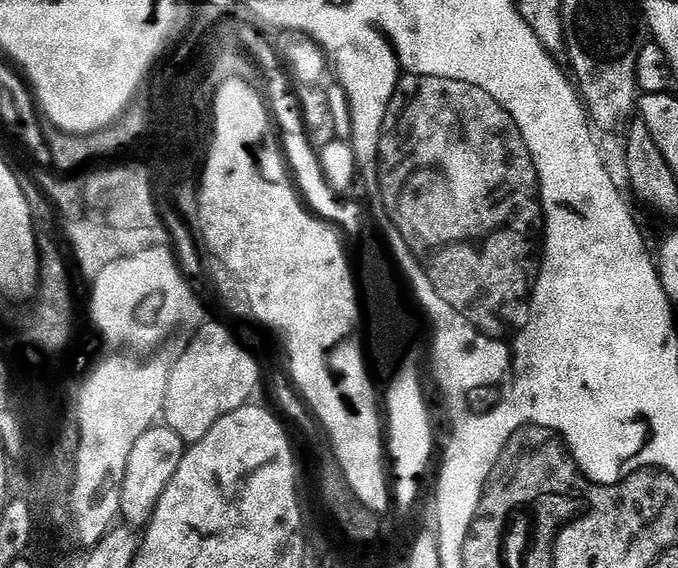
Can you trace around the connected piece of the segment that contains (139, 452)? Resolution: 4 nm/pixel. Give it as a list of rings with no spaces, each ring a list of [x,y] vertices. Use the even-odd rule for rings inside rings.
[[[153,426],[145,430],[134,442],[129,461],[126,462],[126,474],[120,491],[119,515],[125,516],[129,525],[147,525],[154,514],[157,502],[162,498],[170,478],[178,470],[186,451],[184,439],[176,431],[167,426]]]

